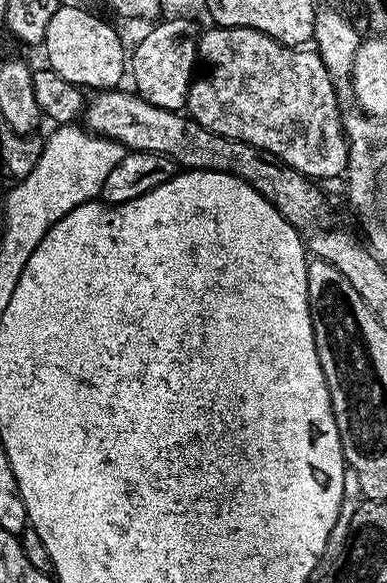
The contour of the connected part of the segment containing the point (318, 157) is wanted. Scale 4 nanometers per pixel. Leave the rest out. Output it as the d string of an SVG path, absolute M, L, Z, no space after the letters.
M230 26L228 28L212 28L200 35L197 44L197 57L202 67L209 66L209 71L205 75L194 77L189 85L189 96L187 99L187 113L190 118L194 118L203 128L207 128L216 134L222 134L228 138L234 138L240 142L251 144L260 150L270 150L276 158L287 160L290 166L294 166L298 172L304 174L310 180L322 180L321 178L340 179L347 168L349 159L349 144L345 141L345 130L340 126L342 107L337 107L337 94L333 78L327 72L323 60L317 57L317 51L313 48L302 48L299 46L284 46L282 42L276 42L271 36L267 36L258 30L248 30L242 26Z

